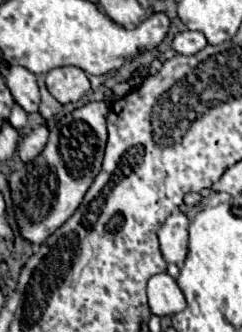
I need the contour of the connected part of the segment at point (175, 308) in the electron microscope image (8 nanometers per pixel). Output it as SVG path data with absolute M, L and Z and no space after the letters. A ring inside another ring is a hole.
M161 272L149 278L147 296L149 296L151 312L157 316L165 316L165 314L173 316L187 306L177 280L167 272Z

